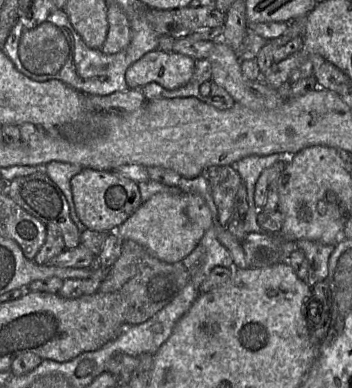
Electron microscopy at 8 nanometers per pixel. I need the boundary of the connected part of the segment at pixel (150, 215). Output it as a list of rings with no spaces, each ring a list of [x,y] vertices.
[[[183,192],[179,195],[157,193],[116,229],[122,240],[132,240],[166,263],[176,263],[189,255],[213,224],[211,211],[204,198]]]

